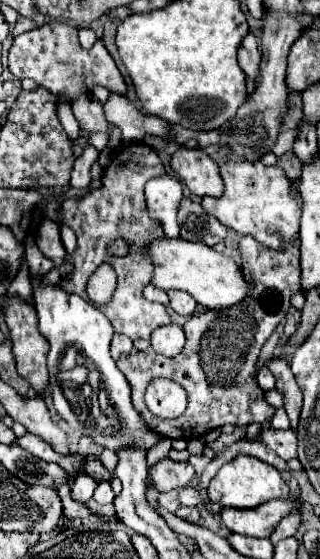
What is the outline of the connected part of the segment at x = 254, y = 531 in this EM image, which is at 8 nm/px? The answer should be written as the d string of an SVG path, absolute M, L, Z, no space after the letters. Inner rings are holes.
M284 472L284 478L290 488L288 498L276 498L256 508L226 508L222 512L222 524L226 524L230 532L242 536L270 538L278 522L302 506L298 482L288 472Z

